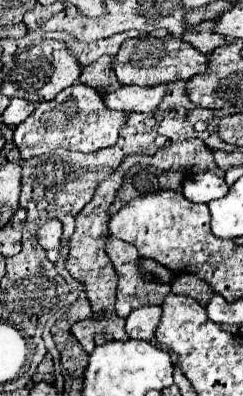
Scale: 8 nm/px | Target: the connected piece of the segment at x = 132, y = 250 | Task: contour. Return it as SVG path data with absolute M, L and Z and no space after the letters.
M110 237L106 241L108 257L118 273L118 299L116 313L126 319L134 309L144 305L162 305L170 293L170 285L158 281L146 281L140 271L142 257L134 245Z

